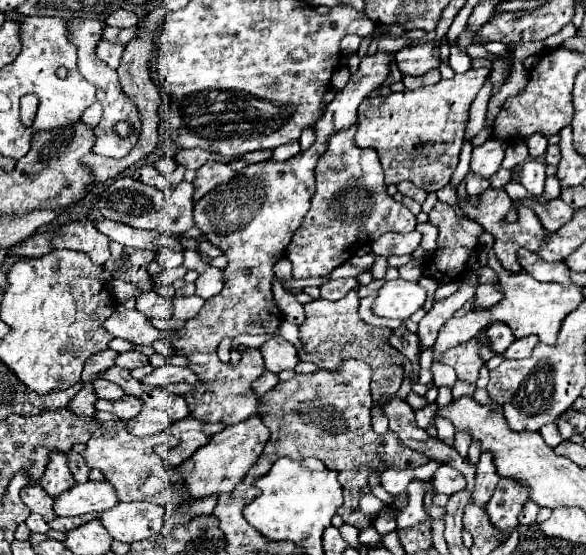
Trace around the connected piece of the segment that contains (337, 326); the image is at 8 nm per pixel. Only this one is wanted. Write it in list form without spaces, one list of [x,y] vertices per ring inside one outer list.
[[[351,291],[341,301],[323,301],[315,299],[305,305],[305,321],[299,327],[299,339],[303,343],[303,349],[297,351],[299,361],[313,361],[321,369],[333,369],[341,365],[345,359],[353,357],[359,361],[365,361],[373,369],[373,405],[383,409],[385,401],[389,401],[401,387],[403,381],[403,355],[399,355],[397,349],[389,345],[389,329],[367,325],[359,313],[359,297],[357,291]]]

